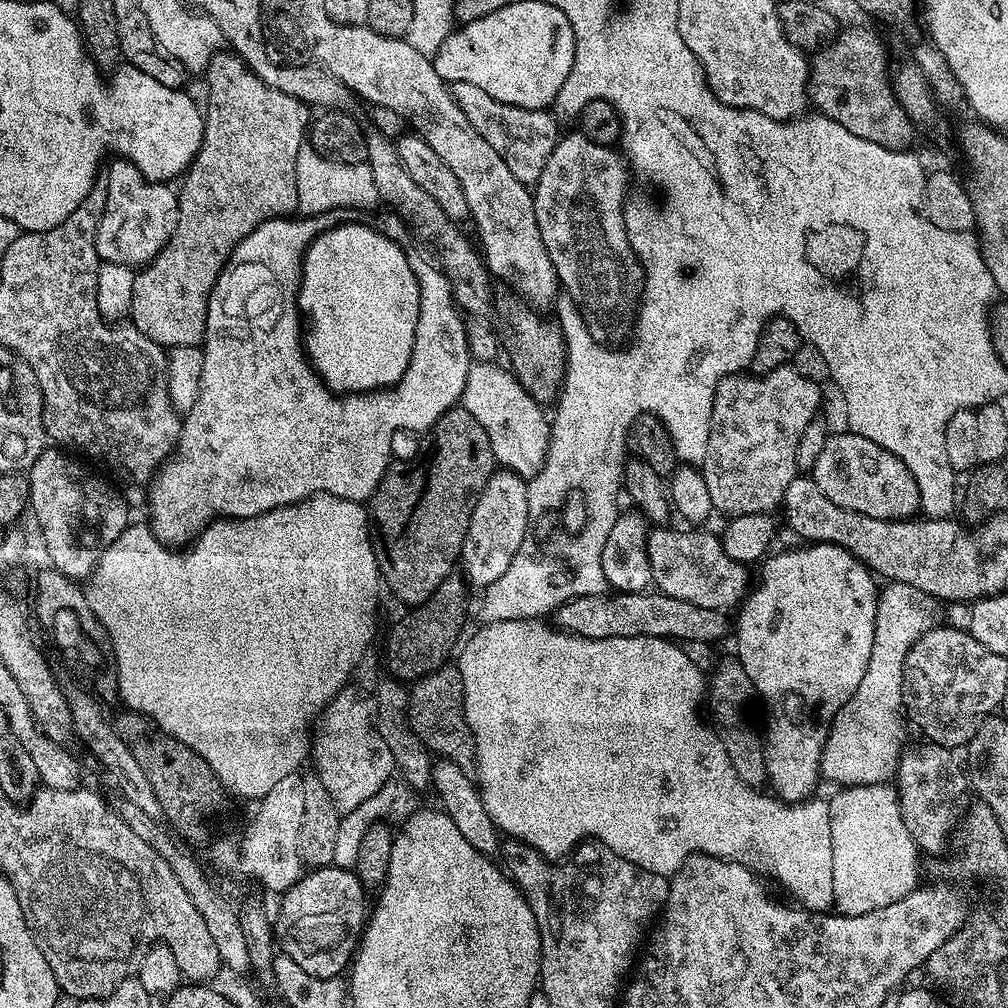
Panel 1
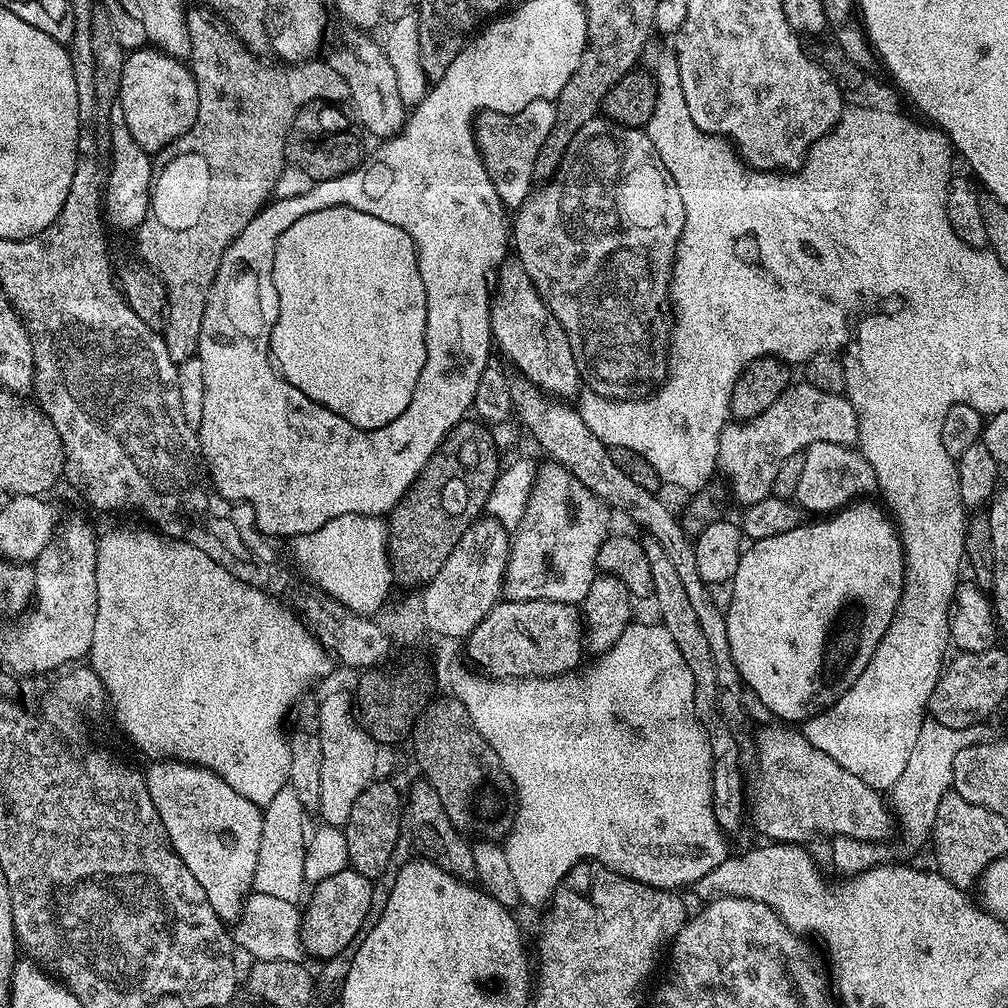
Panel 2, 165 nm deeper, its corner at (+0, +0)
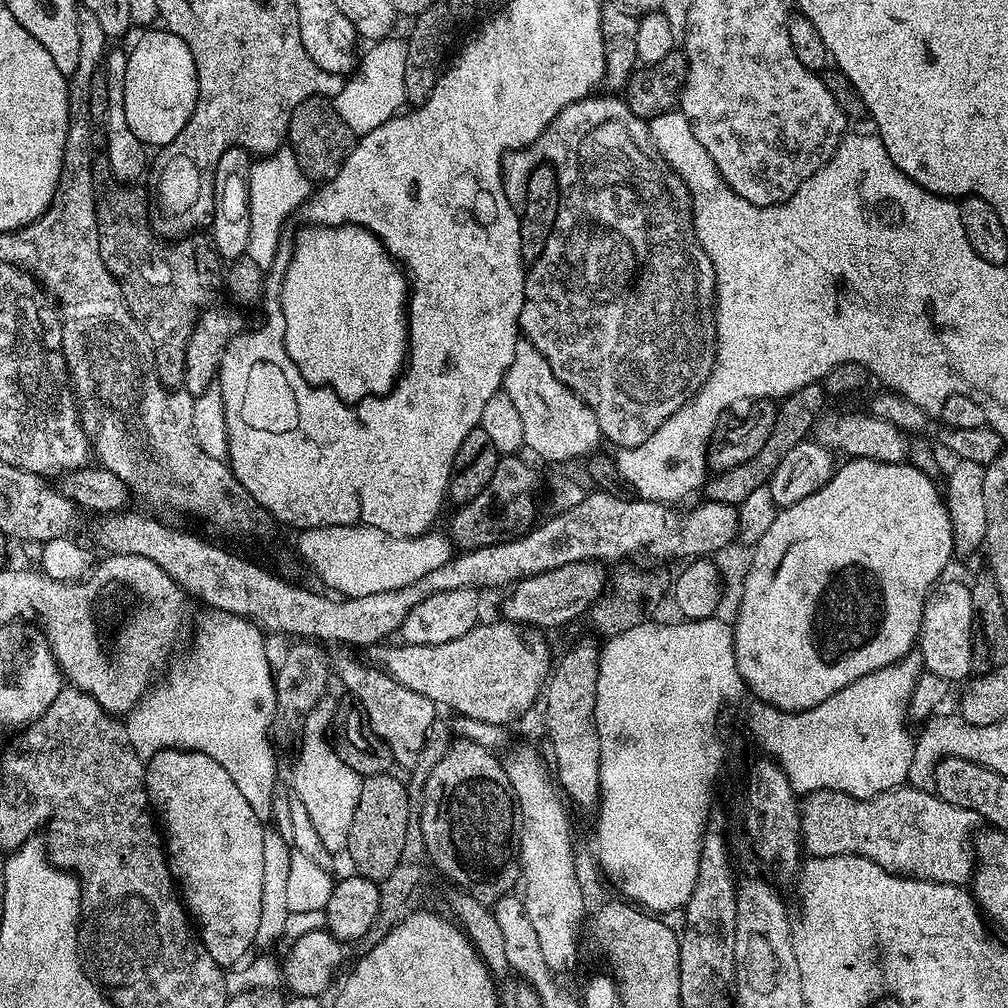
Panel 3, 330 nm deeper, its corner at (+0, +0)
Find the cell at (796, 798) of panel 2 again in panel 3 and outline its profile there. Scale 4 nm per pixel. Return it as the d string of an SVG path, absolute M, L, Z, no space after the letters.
M901 786L892 788L889 792L883 792L877 796L870 797L869 800L859 800L853 796L848 796L845 792L810 792L803 797L800 810L800 839L802 848L809 857L817 856L865 856L867 860L872 860L878 866L882 866L887 872L899 874L901 876L911 876L913 880L933 880L936 884L958 884L967 885L972 879L974 871L974 833L976 827L982 824L982 817L974 810L954 806L950 802L940 799L935 791L911 786Z

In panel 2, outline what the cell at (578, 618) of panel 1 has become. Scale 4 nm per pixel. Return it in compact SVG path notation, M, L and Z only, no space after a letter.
M504 598L466 637L466 654L492 678L555 678L576 670L584 655L583 629L577 605Z

